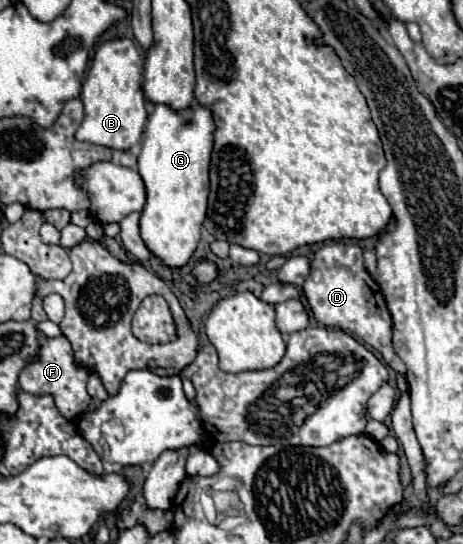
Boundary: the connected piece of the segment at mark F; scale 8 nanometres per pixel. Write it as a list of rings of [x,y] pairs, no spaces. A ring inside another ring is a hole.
[[[46,338],[38,348],[36,358],[24,366],[24,370],[20,372],[20,378],[18,378],[20,388],[24,392],[52,394],[60,414],[68,420],[74,420],[76,416],[84,414],[92,402],[92,398],[86,392],[86,380],[88,380],[88,372],[74,366],[72,348],[66,338]]]

